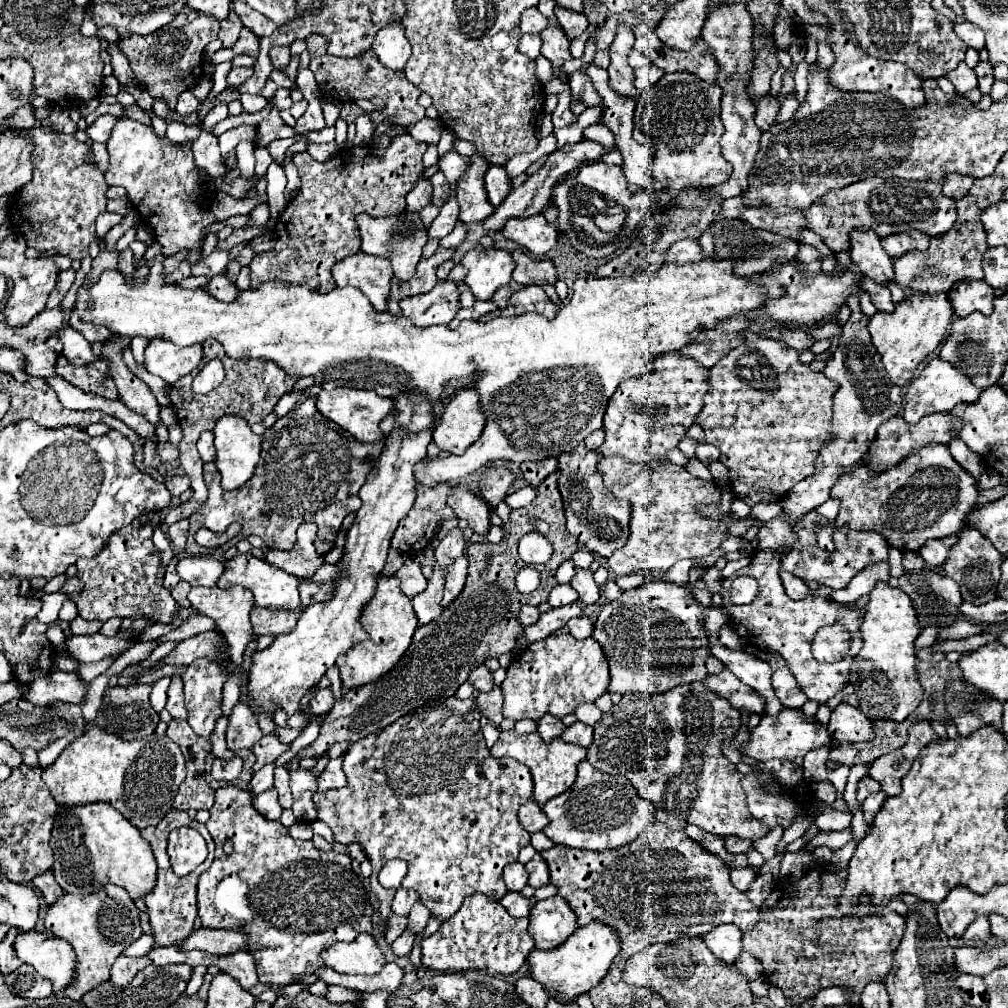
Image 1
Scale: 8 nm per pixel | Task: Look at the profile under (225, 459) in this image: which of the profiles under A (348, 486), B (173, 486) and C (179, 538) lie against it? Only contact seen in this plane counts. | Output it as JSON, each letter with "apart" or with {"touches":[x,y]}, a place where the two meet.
{"A":{"touches":[248,479]},"B":"apart","C":"apart"}

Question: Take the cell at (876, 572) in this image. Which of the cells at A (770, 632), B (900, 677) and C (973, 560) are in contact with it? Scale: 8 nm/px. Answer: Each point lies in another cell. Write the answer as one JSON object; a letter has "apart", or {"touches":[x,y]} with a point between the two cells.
{"A":{"touches":[835,601]},"B":{"touches":[876,585]},"C":"apart"}

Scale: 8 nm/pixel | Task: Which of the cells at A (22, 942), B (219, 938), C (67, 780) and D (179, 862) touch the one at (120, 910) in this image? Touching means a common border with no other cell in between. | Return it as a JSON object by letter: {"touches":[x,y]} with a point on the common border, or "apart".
{"A":{"touches":[74,954]},"B":"apart","C":"apart","D":"apart"}

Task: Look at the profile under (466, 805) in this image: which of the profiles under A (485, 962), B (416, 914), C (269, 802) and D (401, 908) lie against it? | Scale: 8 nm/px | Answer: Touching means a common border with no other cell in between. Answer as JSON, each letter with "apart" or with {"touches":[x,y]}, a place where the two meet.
{"A":{"touches":[466,897]},"B":{"touches":[426,907]},"C":"apart","D":{"touches":[412,890]}}

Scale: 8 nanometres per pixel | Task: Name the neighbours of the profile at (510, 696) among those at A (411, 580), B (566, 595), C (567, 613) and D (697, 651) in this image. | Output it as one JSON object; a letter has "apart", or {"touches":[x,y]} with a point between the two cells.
{"A":"apart","B":"apart","C":{"touches":[541,640]},"D":{"touches":[605,657]}}

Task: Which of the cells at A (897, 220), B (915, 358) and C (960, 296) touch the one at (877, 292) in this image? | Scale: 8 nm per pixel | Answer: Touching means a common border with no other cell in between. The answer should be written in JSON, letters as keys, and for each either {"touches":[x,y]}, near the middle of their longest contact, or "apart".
{"A":"apart","B":{"touches":[889,312]},"C":"apart"}

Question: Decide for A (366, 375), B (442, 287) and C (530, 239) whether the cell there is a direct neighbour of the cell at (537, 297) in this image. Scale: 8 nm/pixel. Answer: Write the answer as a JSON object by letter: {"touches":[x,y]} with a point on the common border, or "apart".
{"A":{"touches":[527,312]},"B":"apart","C":"apart"}

